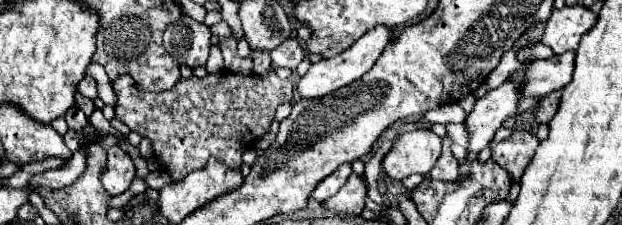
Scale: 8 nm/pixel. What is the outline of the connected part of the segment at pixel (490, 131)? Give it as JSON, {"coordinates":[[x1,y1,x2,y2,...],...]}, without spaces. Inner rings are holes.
{"coordinates":[[524,60,522,68,512,72,504,84,488,90,484,98,478,98,474,110,466,118,466,130,470,134,468,152,480,152,494,138,494,132,510,116,518,114,518,102,522,100,522,84,526,70,534,60]]}

